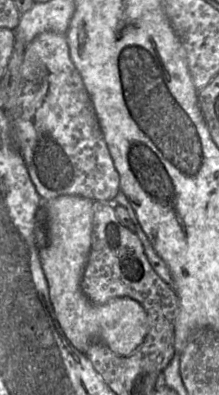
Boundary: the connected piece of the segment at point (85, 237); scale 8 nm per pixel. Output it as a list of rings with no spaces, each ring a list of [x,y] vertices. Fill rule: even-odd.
[[[62,195],[43,202],[47,215],[47,245],[39,250],[51,303],[69,342],[85,354],[91,344],[104,342],[115,354],[129,356],[143,343],[148,332],[144,307],[129,297],[119,297],[105,304],[92,303],[83,293],[81,280],[87,264],[93,230],[93,200]]]

